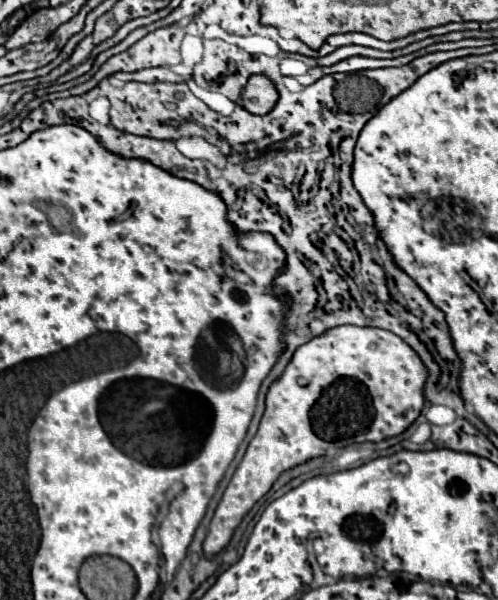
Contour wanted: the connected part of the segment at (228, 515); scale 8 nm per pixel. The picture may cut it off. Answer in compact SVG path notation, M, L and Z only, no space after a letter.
M338 326L338 328L334 328L334 330L328 330L328 332L322 334L322 336L316 336L314 340L306 342L304 346L300 346L300 348L296 350L292 362L286 366L282 378L278 378L278 380L270 386L270 390L268 390L268 396L266 396L266 412L264 412L264 416L262 416L262 420L260 420L258 432L256 432L256 436L252 438L246 454L244 454L238 470L234 472L234 476L232 476L232 480L230 480L230 484L228 484L228 488L226 488L226 492L224 492L224 496L222 496L216 512L214 512L214 518L212 518L212 522L210 522L210 532L208 532L206 540L204 540L204 556L206 556L206 558L212 558L212 556L216 556L220 550L224 550L224 548L228 546L228 542L232 540L232 536L234 536L236 528L240 526L242 518L244 518L244 516L252 510L252 506L272 488L272 484L278 480L278 476L280 476L282 472L286 472L286 470L290 470L290 468L294 468L294 466L300 466L300 464L304 464L304 462L308 462L308 460L312 460L312 458L324 456L328 448L346 448L346 446L350 446L350 444L362 444L362 442L382 442L382 440L386 440L386 438L392 438L392 436L402 434L402 432L420 416L420 412L422 412L422 408L424 408L426 398L424 398L424 394L422 394L422 386L426 384L426 374L428 374L428 370L426 370L424 362L418 358L418 354L414 354L414 350L410 350L410 346L406 346L406 342L404 342L402 338L398 338L396 334L392 334L392 332L388 332L388 330L380 330L380 328Z

